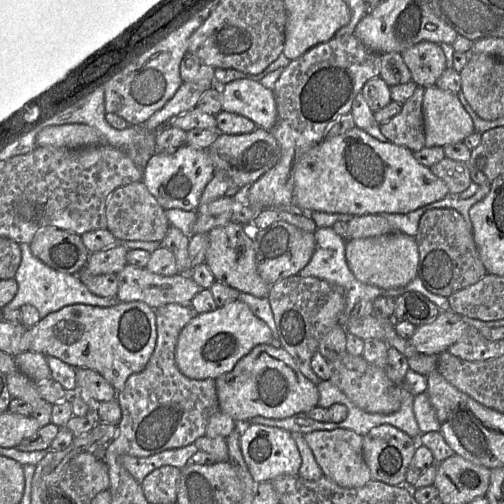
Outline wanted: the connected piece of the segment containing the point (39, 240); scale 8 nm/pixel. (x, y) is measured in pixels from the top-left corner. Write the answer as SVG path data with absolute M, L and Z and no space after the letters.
M55 227L40 229L29 247L33 255L50 268L73 275L86 268L91 255L80 235Z

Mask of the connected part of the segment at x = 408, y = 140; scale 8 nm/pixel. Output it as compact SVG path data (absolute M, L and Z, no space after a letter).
M418 86L414 94L402 104L401 111L391 120L379 125L389 142L405 146L412 152L425 147L425 128L422 112L424 87Z

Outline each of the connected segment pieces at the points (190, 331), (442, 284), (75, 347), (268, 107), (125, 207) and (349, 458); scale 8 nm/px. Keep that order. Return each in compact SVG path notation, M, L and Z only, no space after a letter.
M237 299L214 311L196 314L179 334L175 360L180 372L190 379L217 379L230 372L255 346L271 344L272 340L269 326Z
M442 208L425 212L414 238L419 250L417 276L424 287L434 294L448 298L488 273L480 259L471 222L467 222L455 209Z
M118 302L110 307L73 304L46 315L30 328L28 350L56 357L74 368L94 370L120 392L130 375L145 368L156 340L154 309L143 302Z
M238 79L220 86L222 110L244 116L258 127L272 131L277 106L272 90L251 79Z
M142 181L119 187L108 196L106 219L107 230L118 241L162 242L170 227L166 210L150 194Z
M348 429L318 430L303 436L324 477L344 488L359 488L372 480L363 455L363 436Z

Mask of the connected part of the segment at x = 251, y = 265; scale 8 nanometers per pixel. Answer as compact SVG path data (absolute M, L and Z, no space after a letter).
M229 222L208 232L209 247L205 257L205 264L209 267L215 279L221 283L248 293L258 298L267 298L271 285L266 283L258 273L256 250L253 241L253 228L240 223Z

